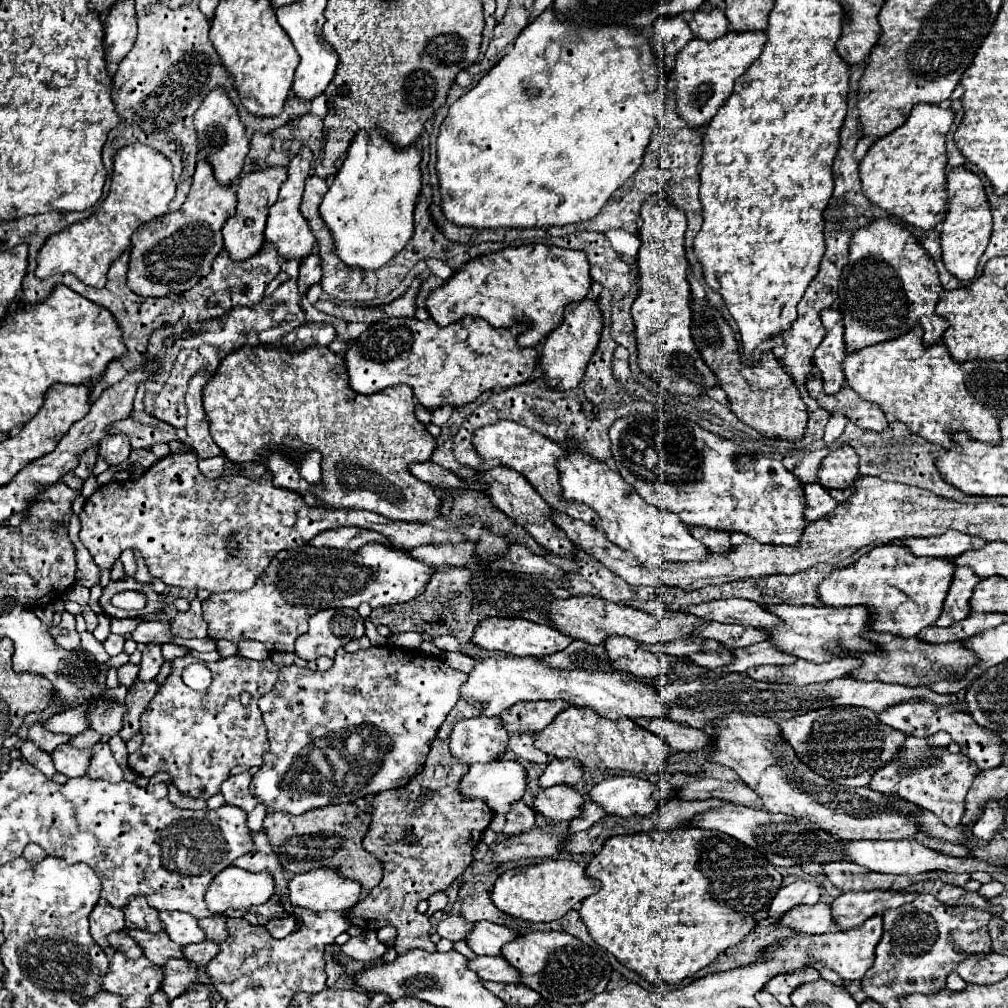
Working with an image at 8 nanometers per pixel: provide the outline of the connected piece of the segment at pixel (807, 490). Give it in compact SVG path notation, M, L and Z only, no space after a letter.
M808 483L808 485L802 485L802 489L804 489L804 497L806 497L804 519L808 519L808 521L820 519L822 515L830 513L830 511L838 505L838 501L830 497L828 489L818 487L818 483Z

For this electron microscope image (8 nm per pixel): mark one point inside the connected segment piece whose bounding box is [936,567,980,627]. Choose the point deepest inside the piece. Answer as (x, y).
(956, 607)

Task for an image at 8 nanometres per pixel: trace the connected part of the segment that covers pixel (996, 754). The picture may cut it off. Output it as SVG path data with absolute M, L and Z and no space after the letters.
M904 701L904 703L898 703L898 705L892 705L888 707L886 711L882 713L876 713L878 719L906 735L918 735L918 737L930 737L932 733L936 731L946 731L952 735L952 741L956 741L962 749L964 755L968 755L980 769L992 769L992 767L998 767L1002 763L1002 753L1004 753L1004 747L1002 747L1002 739L998 737L998 733L994 735L994 731L982 731L982 727L978 727L972 719L970 713L964 713L964 711L958 711L950 705L944 705L944 707L938 707L930 701Z

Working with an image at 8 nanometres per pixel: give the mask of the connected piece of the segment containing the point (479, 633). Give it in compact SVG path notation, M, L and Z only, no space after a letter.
M488 617L482 623L478 623L478 627L474 629L474 637L470 639L470 643L474 643L480 649L486 649L486 651L502 651L502 653L514 655L514 657L524 657L524 655L544 657L544 655L552 655L556 651L566 649L572 643L572 639L566 637L566 635L562 635L560 631L548 627L548 625L530 623L526 619Z

